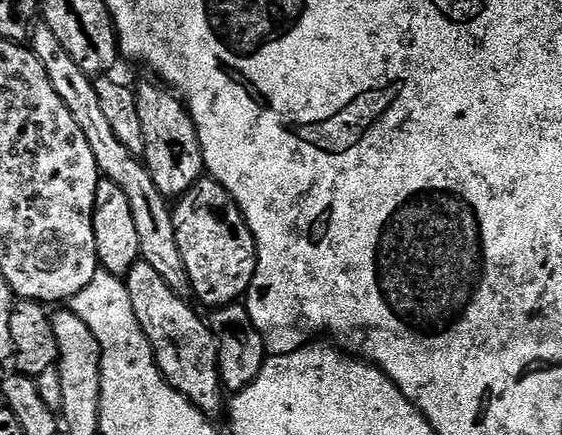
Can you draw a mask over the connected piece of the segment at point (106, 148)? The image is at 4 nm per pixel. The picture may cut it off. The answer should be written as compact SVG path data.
M45 23L35 24L34 32L30 35L29 48L34 50L36 59L40 59L40 64L44 66L44 71L48 71L48 83L64 99L64 107L72 111L72 119L80 126L80 131L84 131L84 139L88 139L88 147L92 147L92 155L96 155L98 172L107 181L116 183L124 195L128 195L128 207L132 207L132 219L136 222L136 235L140 235L140 257L148 263L148 267L153 267L160 274L160 279L172 287L184 298L191 296L192 290L188 271L184 267L184 259L180 255L180 247L176 247L176 227L174 226L174 215L171 202L152 183L152 175L146 170L145 164L116 135L112 132L112 126L108 124L108 118L103 114L100 102L96 96L96 87L91 74L85 73L77 64L68 51L56 39L52 27Z

